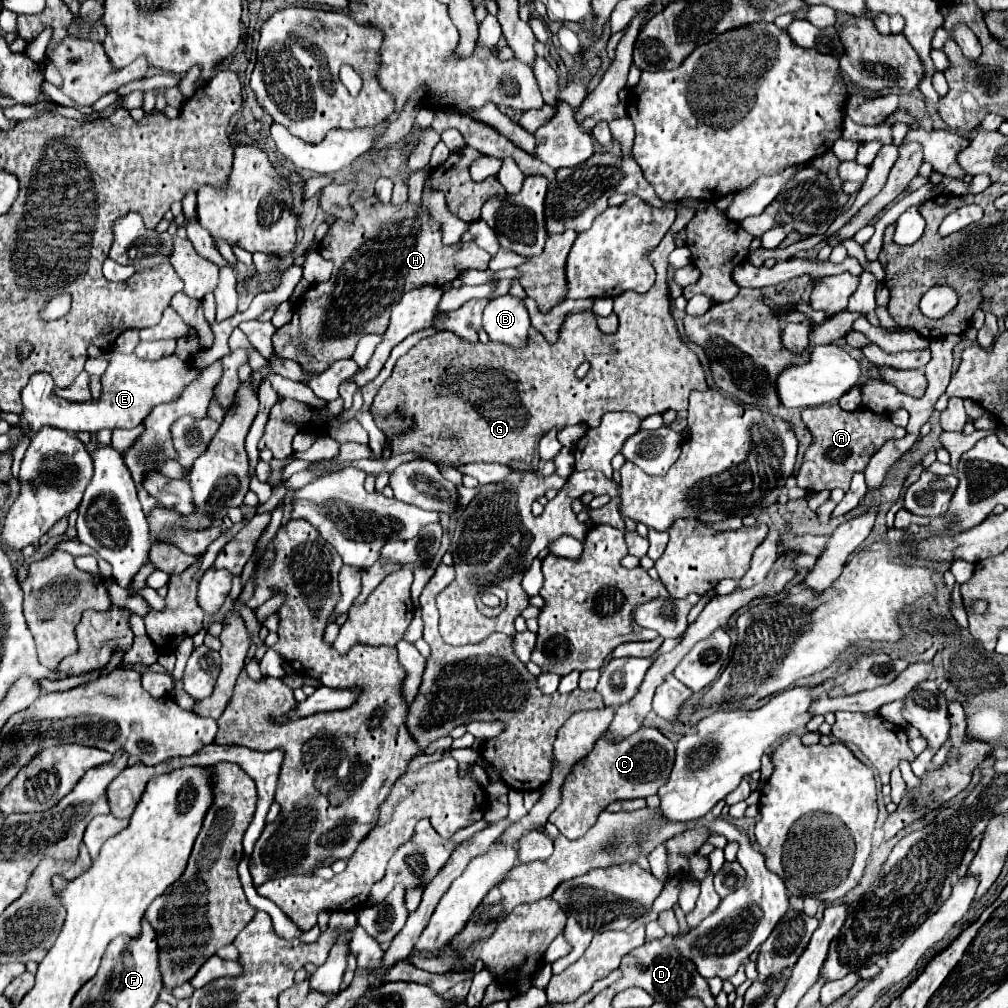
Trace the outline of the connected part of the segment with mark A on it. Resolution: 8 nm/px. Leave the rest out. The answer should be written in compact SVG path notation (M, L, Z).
M824 403L802 411L802 421L812 433L812 445L806 449L802 465L796 473L798 487L806 491L836 489L848 491L852 475L866 469L870 457L888 441L906 435L902 427L896 427L888 417L878 415L870 409L856 409L852 413L842 411L838 403Z

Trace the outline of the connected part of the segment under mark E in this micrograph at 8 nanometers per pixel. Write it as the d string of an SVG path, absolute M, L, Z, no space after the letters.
M114 353L110 365L106 369L106 385L104 395L100 401L84 401L84 403L70 403L58 399L54 395L54 381L48 373L36 373L30 377L30 383L22 391L24 413L20 415L24 423L32 431L38 431L44 425L52 425L66 431L100 431L100 429L132 429L136 427L154 405L168 403L176 399L182 389L198 377L200 369L180 361L178 357L170 355L166 359L158 359L156 363L148 363L148 359L136 359L134 353L120 355Z

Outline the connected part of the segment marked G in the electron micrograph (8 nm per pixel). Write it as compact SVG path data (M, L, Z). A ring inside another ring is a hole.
M679 203L678 216L664 235L664 239L648 251L648 261L656 271L656 283L646 293L624 291L614 299L614 313L620 319L620 327L616 333L606 335L598 329L592 311L580 311L566 317L558 343L550 345L536 329L528 331L526 347L504 347L502 343L460 343L450 333L436 333L424 337L418 345L414 345L406 355L402 355L392 375L380 387L378 395L372 403L372 413L388 415L394 409L404 411L414 421L414 429L402 439L390 439L392 455L416 451L430 461L442 461L444 465L460 465L460 463L500 463L512 469L538 469L538 441L552 427L566 425L588 425L596 427L604 413L608 411L630 411L640 419L646 419L656 413L664 413L668 409L682 411L688 407L688 395L692 391L708 391L704 371L696 359L696 355L680 341L678 329L670 315L668 301L668 285L666 285L666 267L668 255L674 251L674 233L682 230L694 217L695 211ZM588 361L590 371L584 379L578 379L574 371L580 363Z

